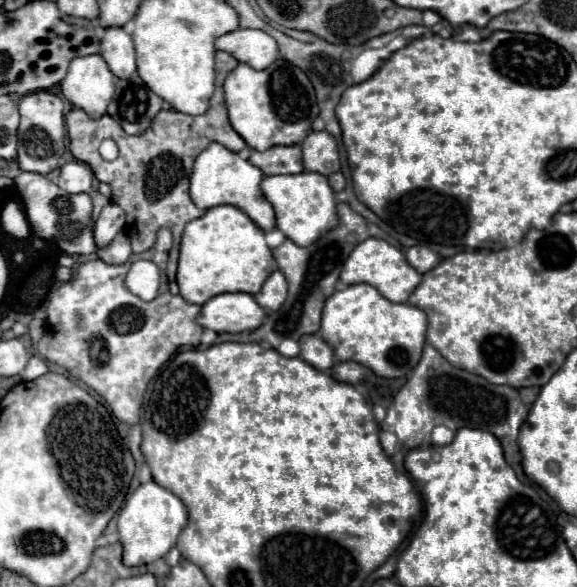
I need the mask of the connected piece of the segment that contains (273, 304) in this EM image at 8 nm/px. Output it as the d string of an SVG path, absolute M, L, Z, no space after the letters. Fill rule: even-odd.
M274 270L264 282L262 290L256 294L256 302L266 310L278 310L286 300L286 290L288 290L288 284L284 274L280 270Z

